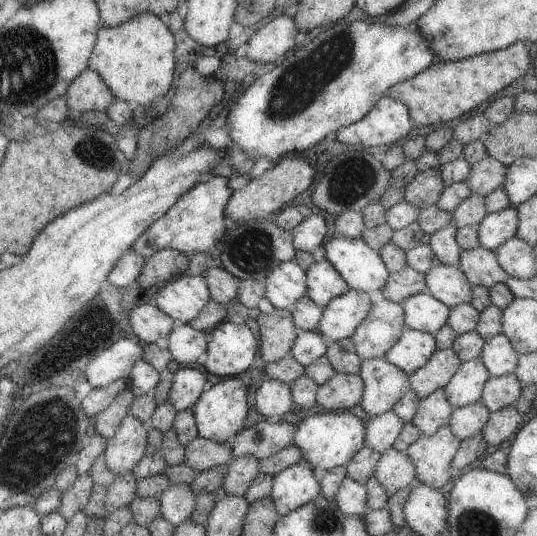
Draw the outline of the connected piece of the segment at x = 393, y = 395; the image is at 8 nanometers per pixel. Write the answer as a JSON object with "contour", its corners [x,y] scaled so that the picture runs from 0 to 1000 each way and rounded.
{"contour":[[[713,666],[672,672],[667,700],[674,709],[674,733],[667,754],[689,778],[728,765],[732,754],[762,726],[760,698],[724,679]]]}

